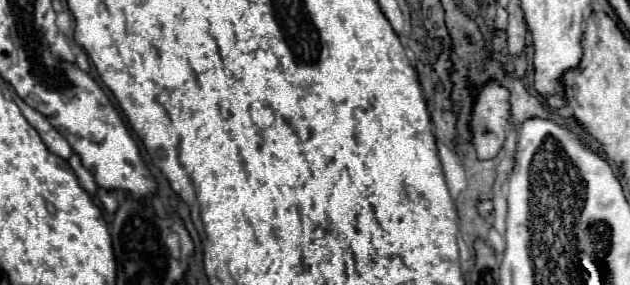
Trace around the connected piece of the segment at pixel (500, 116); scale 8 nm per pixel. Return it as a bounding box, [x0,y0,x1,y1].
[472,82,510,160]

